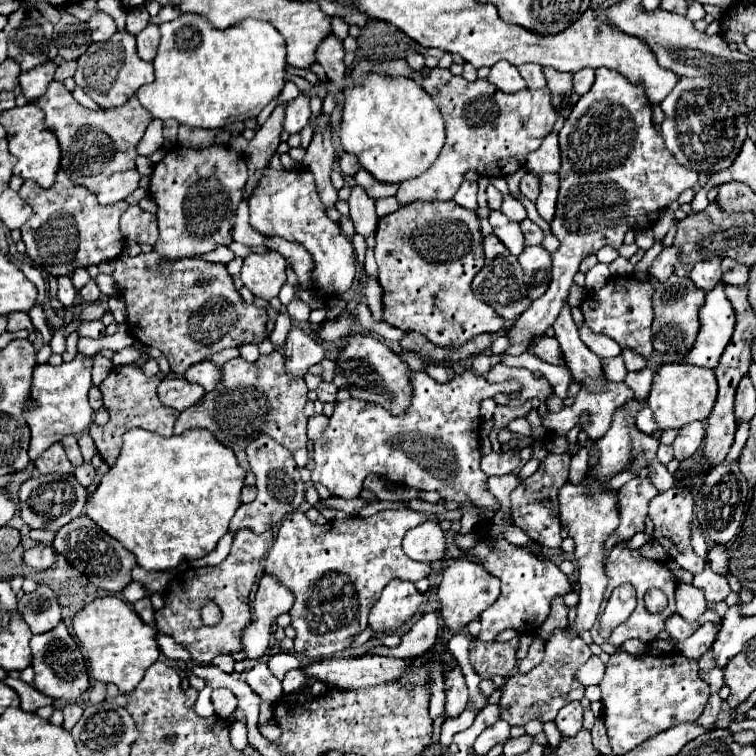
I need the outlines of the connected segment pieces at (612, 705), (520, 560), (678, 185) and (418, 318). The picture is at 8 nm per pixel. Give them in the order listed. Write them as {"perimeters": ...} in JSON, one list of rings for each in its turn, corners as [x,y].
{"perimeters":[[[[621,647],[609,657],[605,675],[599,683],[601,703],[603,703],[603,719],[607,727],[607,737],[611,751],[615,755],[625,755],[645,739],[685,721],[697,721],[703,715],[703,709],[709,699],[709,685],[699,675],[699,665],[693,659],[687,659],[679,653],[667,655],[629,655]]],[[[493,541],[493,545],[477,543],[469,553],[479,557],[481,565],[491,575],[501,579],[499,599],[493,603],[493,607],[489,607],[479,615],[481,641],[493,641],[493,637],[497,637],[505,629],[517,629],[519,633],[535,633],[537,627],[541,627],[541,623],[547,619],[551,601],[571,591],[571,583],[567,575],[553,561],[527,553],[517,545],[505,541]]],[[[601,67],[595,71],[593,87],[577,101],[577,107],[573,107],[571,115],[565,119],[563,129],[559,131],[559,147],[561,147],[561,171],[559,171],[561,187],[559,187],[555,217],[551,221],[551,231],[561,245],[555,253],[551,253],[553,277],[549,289],[529,305],[529,309],[513,323],[513,327],[507,333],[511,337],[511,347],[505,353],[509,355],[525,353],[527,343],[533,337],[545,333],[545,329],[555,323],[567,301],[569,287],[573,285],[573,275],[579,271],[581,261],[589,253],[597,253],[605,245],[619,249],[623,245],[623,235],[629,229],[643,229],[653,225],[655,217],[659,217],[659,211],[663,207],[675,201],[681,191],[697,183],[697,173],[677,165],[673,155],[669,155],[661,139],[661,133],[655,131],[651,123],[651,103],[645,99],[643,87],[629,83],[621,73],[613,69]]],[[[415,201],[381,217],[377,223],[375,261],[379,267],[379,283],[383,287],[383,321],[401,331],[419,331],[443,349],[459,349],[481,333],[501,331],[505,321],[493,311],[493,307],[479,301],[471,291],[471,281],[485,263],[481,243],[483,233],[475,211],[459,207],[453,201]]]]}

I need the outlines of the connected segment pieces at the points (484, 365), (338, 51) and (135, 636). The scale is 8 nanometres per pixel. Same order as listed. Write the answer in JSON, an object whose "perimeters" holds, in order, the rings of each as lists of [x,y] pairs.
{"perimeters":[[[[477,355],[477,357],[473,359],[473,371],[475,371],[477,375],[487,375],[489,369],[491,369],[491,359],[489,359],[487,355]]],[[[327,35],[321,45],[317,47],[315,51],[315,57],[317,57],[317,63],[323,65],[327,77],[331,81],[335,81],[339,85],[339,89],[343,89],[343,77],[345,77],[345,65],[341,63],[343,61],[343,55],[345,55],[345,49],[343,49],[343,43],[339,41],[337,35]]],[[[113,595],[87,603],[73,617],[73,631],[83,655],[87,657],[93,679],[113,683],[121,693],[133,691],[141,683],[143,673],[149,669],[149,665],[153,665],[159,657],[155,629],[145,625],[125,601]]]]}

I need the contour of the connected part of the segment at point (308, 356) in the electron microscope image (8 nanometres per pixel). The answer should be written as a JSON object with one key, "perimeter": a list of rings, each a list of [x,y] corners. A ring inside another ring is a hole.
{"perimeter":[[[297,325],[289,329],[283,353],[287,359],[285,367],[293,377],[303,377],[311,365],[319,363],[325,357],[321,343]]]}

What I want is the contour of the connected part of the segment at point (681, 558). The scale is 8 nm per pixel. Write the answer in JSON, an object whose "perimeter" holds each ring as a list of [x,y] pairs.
{"perimeter":[[[671,487],[665,493],[659,493],[651,503],[649,503],[649,519],[653,521],[653,537],[655,541],[663,547],[663,551],[683,569],[697,573],[703,571],[705,559],[697,557],[693,547],[691,547],[691,519],[693,519],[693,495],[687,489],[677,489]]]}

